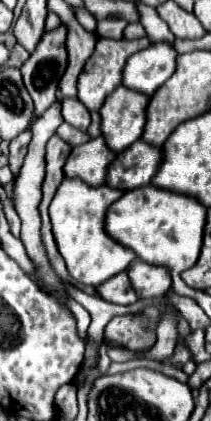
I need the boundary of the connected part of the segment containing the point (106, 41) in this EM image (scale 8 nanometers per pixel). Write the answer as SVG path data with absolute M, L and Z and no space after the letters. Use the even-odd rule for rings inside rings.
M99 38L97 40L97 46L95 46L95 52L91 54L91 58L87 60L81 76L79 76L79 100L87 106L87 110L99 110L105 102L105 98L117 88L121 86L121 78L123 78L123 68L125 68L125 62L131 54L147 48L151 44L149 38L139 38L139 40L127 40L127 38L121 38L121 40L113 40L113 38Z

